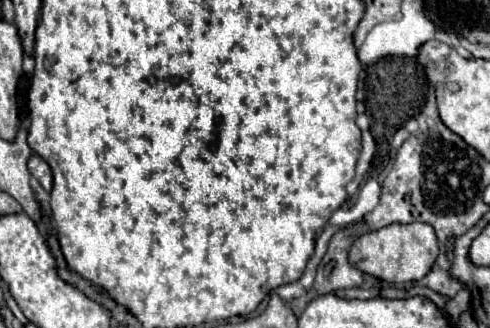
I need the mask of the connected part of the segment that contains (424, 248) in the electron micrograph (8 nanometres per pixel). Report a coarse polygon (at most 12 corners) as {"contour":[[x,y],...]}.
{"contour":[[425,222],[359,236],[349,262],[377,280],[421,280],[439,254]]}

